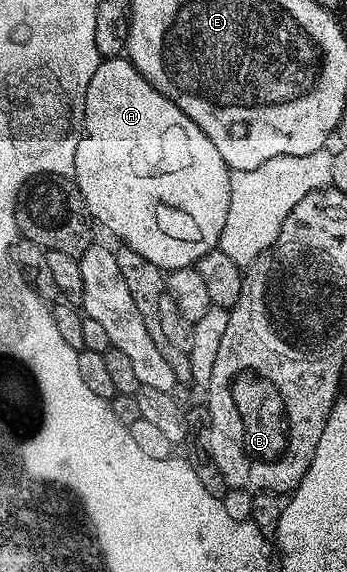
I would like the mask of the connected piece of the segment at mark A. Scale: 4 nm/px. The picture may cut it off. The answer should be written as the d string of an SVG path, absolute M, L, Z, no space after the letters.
M126 56L105 57L100 60L97 71L93 71L93 79L89 79L89 91L85 91L83 134L77 143L77 159L73 174L75 186L81 191L92 218L98 224L100 221L113 236L123 240L122 244L126 248L137 251L137 255L145 255L145 259L149 259L149 263L153 263L158 269L190 269L219 244L221 231L225 227L225 215L229 215L231 175L232 170L227 168L225 159L221 159L221 151L217 151L217 147L209 143L205 131L201 131L201 127L197 127L197 123L193 123L193 119L189 119L189 115L185 115L185 111L181 111L177 103L161 95L161 91L157 91L157 87L153 87L153 83L149 83L149 79L145 79L145 75L141 75L141 71L137 71L137 67L133 67L133 63L128 61Z

